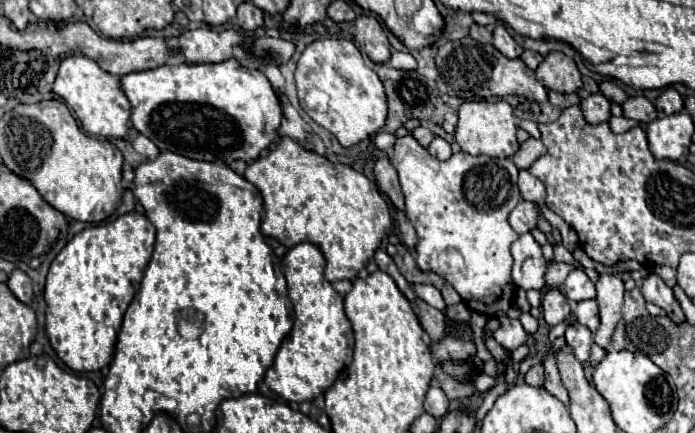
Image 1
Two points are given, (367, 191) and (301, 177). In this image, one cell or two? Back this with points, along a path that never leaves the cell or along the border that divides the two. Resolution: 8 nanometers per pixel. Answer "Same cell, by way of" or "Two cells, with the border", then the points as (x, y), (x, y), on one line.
Same cell, by way of (339, 191), (317, 174)

